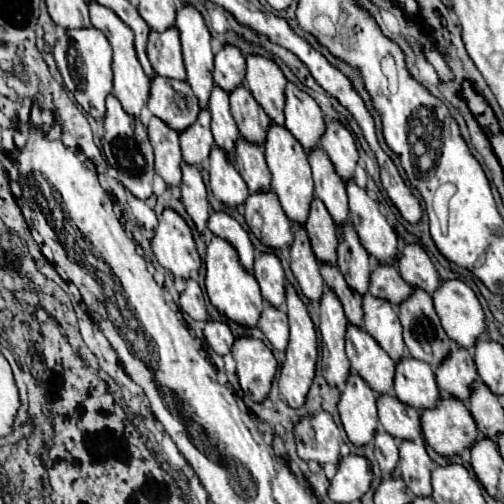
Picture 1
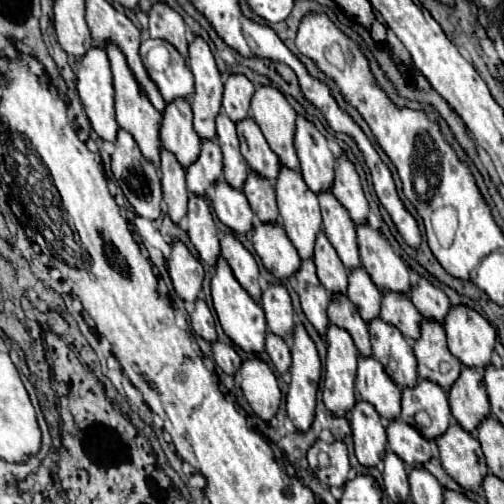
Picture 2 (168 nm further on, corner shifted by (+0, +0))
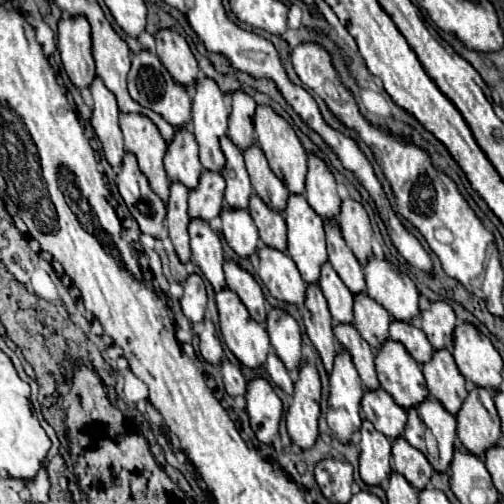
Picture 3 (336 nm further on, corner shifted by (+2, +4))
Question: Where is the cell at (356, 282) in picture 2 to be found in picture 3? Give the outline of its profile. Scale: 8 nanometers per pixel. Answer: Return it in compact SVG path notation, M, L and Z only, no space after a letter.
M363 293L355 297L355 329L373 349L381 347L381 343L389 339L389 323L389 313L369 299L369 295Z

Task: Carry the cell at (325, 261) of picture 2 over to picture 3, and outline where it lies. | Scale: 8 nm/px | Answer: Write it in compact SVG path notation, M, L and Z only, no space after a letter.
M329 263L323 265L321 269L321 291L329 303L329 311L333 315L335 323L353 323L353 295L351 291L345 287L345 283L341 283L339 275L333 271L333 267Z

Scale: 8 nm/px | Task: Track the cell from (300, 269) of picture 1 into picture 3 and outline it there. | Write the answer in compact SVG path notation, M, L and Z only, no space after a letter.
M319 285L307 287L307 299L305 299L301 317L303 317L305 329L307 329L307 337L311 339L311 343L315 345L315 349L321 355L325 371L331 373L333 361L337 355L337 341L333 335L333 321L331 321L329 309L327 309L327 301L325 301Z

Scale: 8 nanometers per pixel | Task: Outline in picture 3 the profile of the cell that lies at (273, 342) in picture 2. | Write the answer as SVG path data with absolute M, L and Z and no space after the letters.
M269 353L265 369L267 369L271 381L273 381L279 389L283 389L285 395L293 395L293 381L291 381L291 375L289 375L289 371L285 369L285 365L281 363L281 359L279 359L275 353Z

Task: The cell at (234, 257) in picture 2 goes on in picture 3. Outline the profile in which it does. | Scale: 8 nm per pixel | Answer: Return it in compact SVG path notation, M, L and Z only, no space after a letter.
M225 261L225 277L227 277L227 287L233 293L237 293L241 303L247 307L249 315L257 323L265 323L267 305L265 305L265 297L259 283L247 271L243 271L239 265L231 261Z

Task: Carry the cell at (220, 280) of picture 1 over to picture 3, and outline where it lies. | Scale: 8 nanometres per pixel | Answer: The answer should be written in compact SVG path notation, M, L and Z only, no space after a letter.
M231 289L217 293L217 309L221 333L229 351L249 369L263 367L271 351L265 327L251 319L249 311Z

